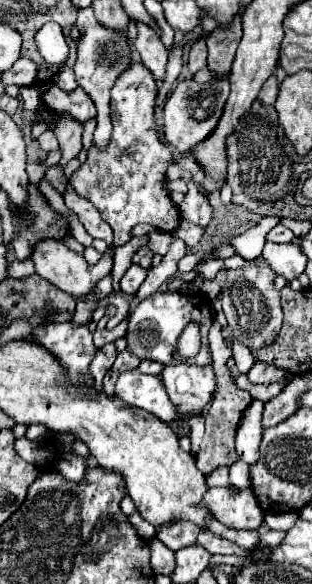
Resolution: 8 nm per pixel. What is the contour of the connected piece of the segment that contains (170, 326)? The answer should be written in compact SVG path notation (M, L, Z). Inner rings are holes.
M155 292L153 296L145 298L137 304L137 308L127 318L127 350L131 350L141 360L157 360L163 364L177 364L177 362L189 362L189 364L209 364L208 332L213 323L211 306L205 298L195 298L183 292ZM191 322L197 322L200 326L201 350L195 358L181 358L177 356L177 340L183 332L183 328Z

